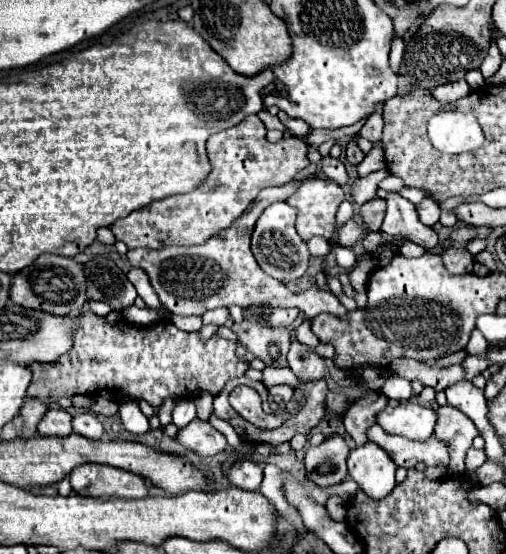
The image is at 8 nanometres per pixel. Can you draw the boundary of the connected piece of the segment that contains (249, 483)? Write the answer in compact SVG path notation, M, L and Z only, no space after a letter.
M239 458L225 472L225 476L233 486L241 490L259 490L261 480L263 480L263 468L259 468L255 462L247 458Z

